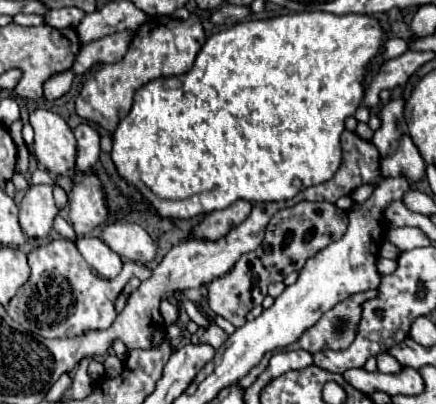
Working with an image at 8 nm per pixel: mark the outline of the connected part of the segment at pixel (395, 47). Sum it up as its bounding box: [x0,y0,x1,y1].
[372,38,410,66]

